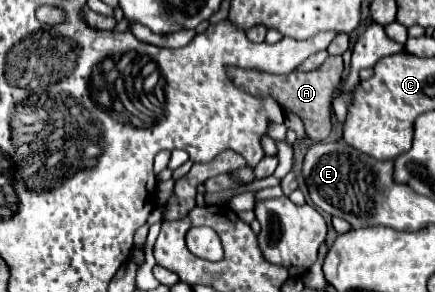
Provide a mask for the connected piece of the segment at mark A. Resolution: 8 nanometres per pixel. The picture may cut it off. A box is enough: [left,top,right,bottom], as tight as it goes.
[232,57,344,141]

